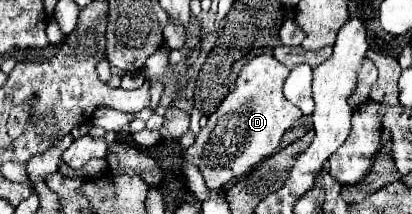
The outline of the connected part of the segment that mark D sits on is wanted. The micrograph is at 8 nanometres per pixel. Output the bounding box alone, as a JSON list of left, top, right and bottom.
[184,54,302,190]

